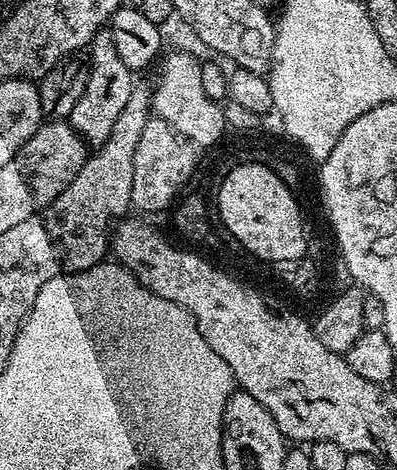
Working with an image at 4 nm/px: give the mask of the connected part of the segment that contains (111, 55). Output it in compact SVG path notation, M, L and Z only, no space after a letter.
M110 31L99 32L91 39L90 52L91 60L89 59L85 90L81 94L77 106L73 106L69 123L88 145L98 146L109 138L109 134L113 130L113 122L117 118L117 114L121 114L121 110L125 110L125 102L129 102L129 94L134 90L136 81L131 80L132 69L127 68L125 62L121 62Z

